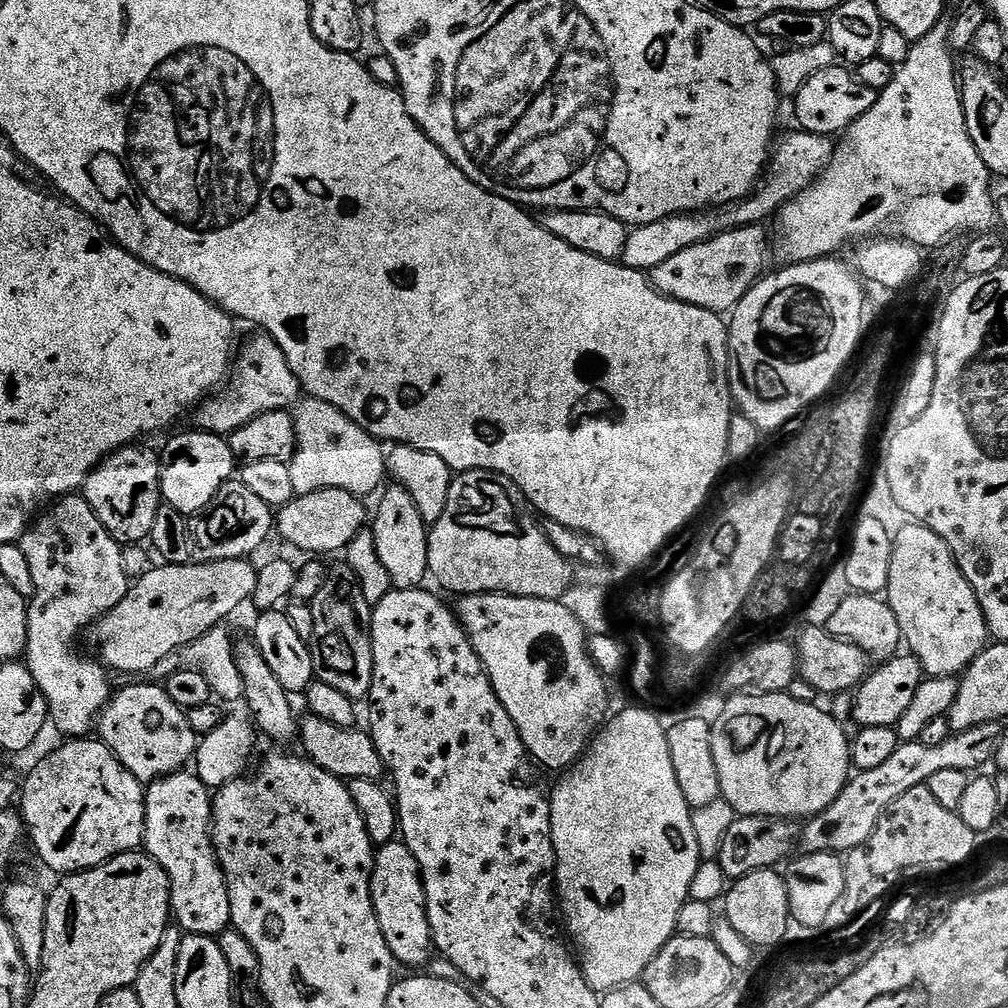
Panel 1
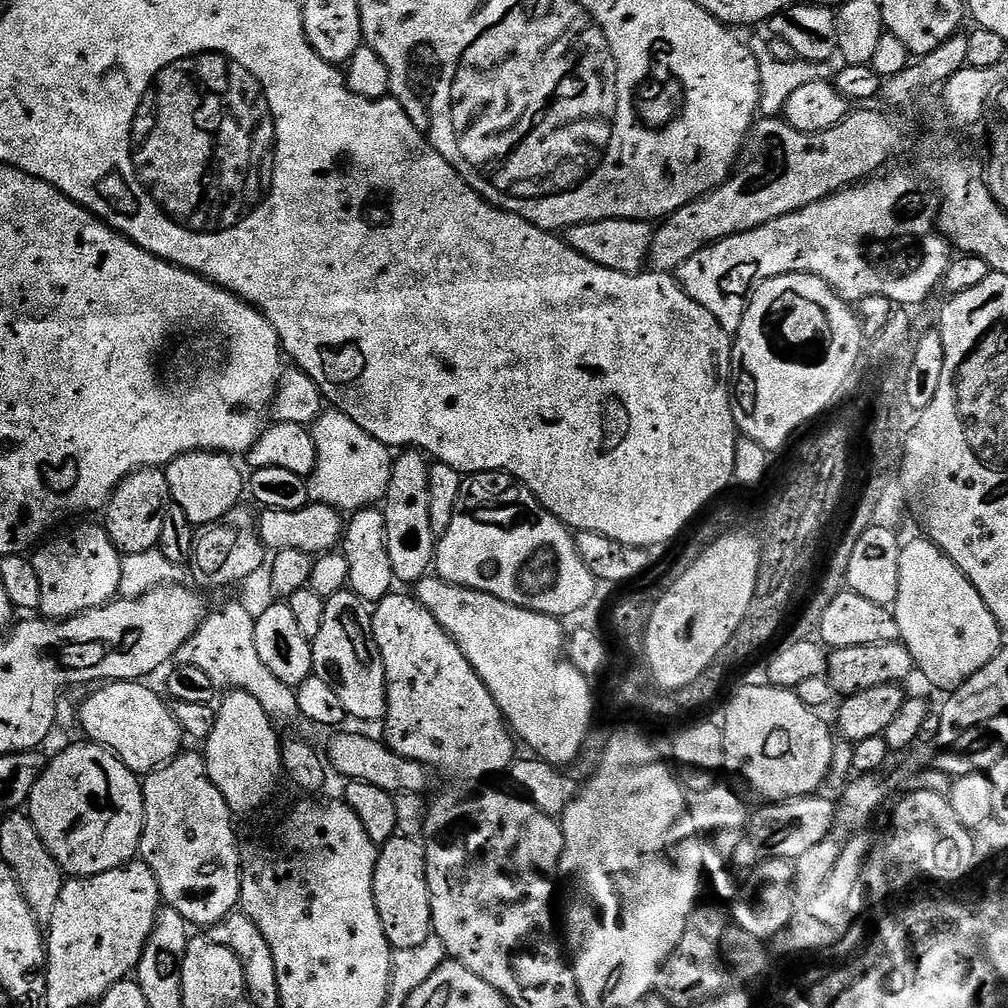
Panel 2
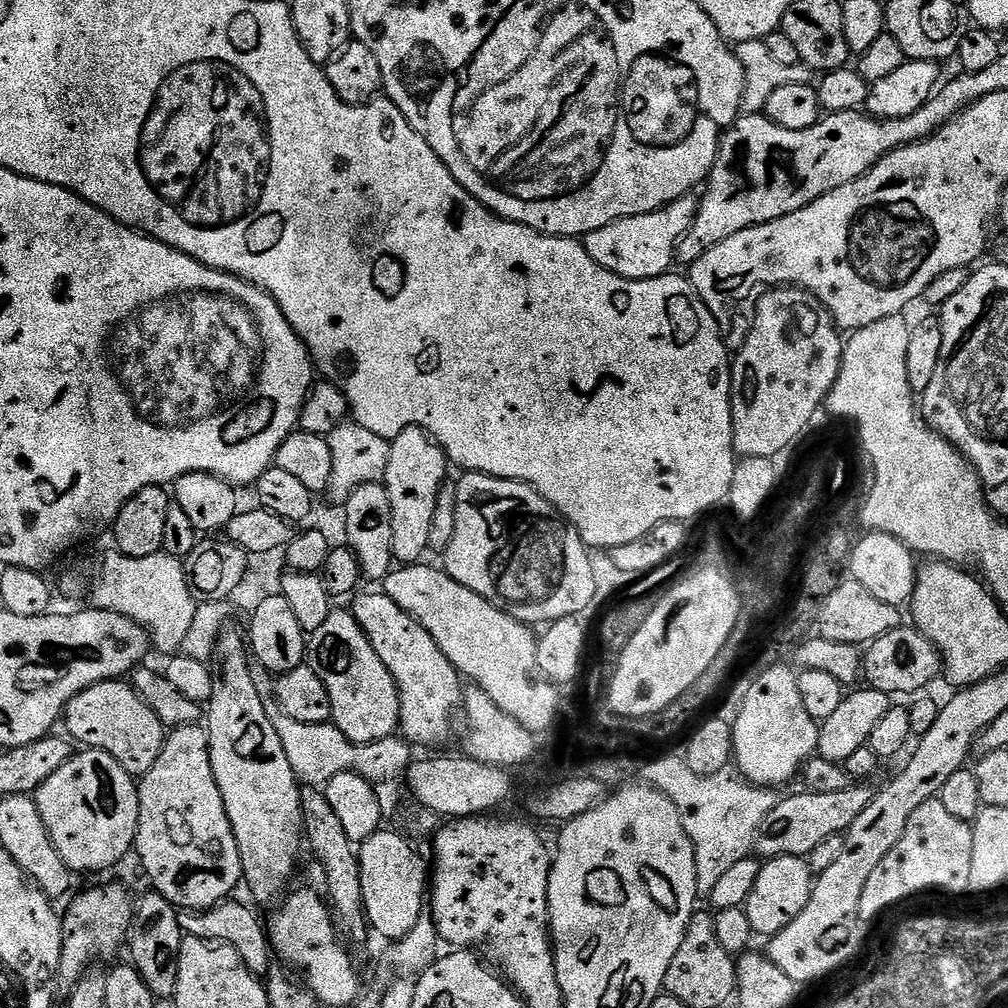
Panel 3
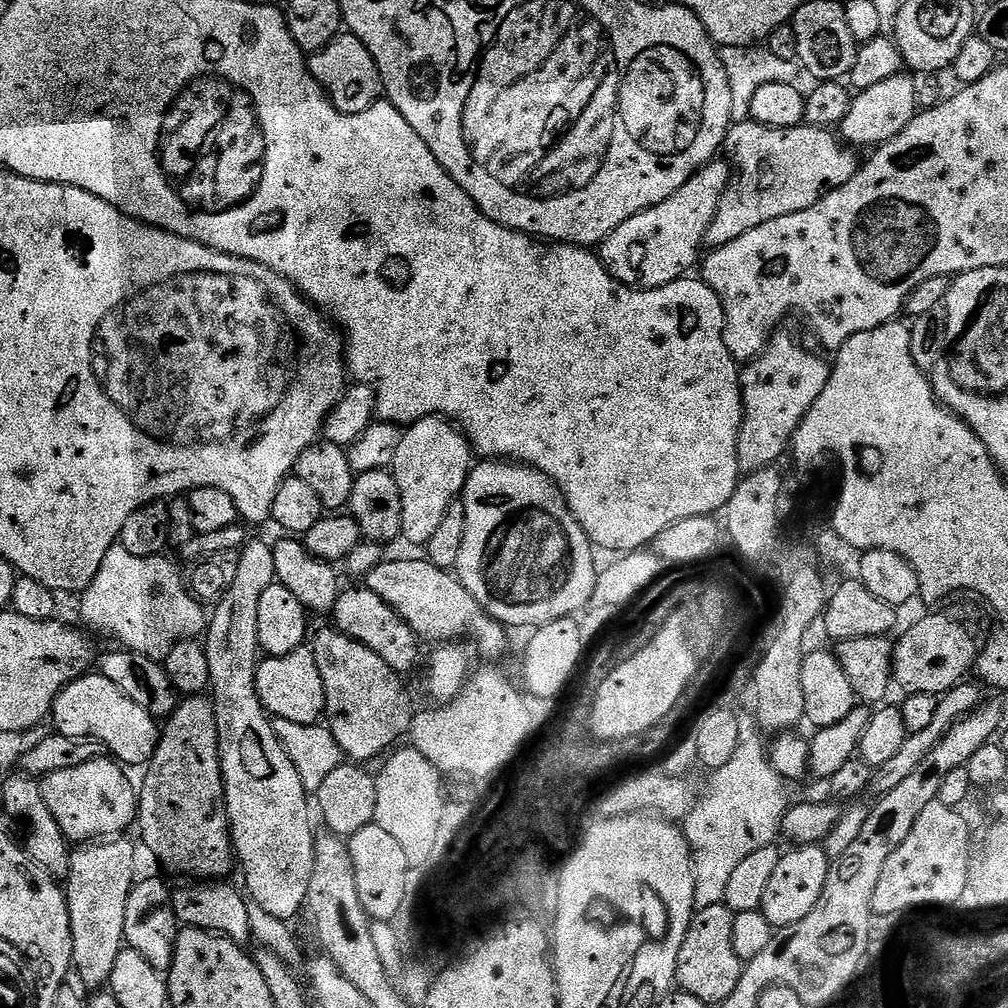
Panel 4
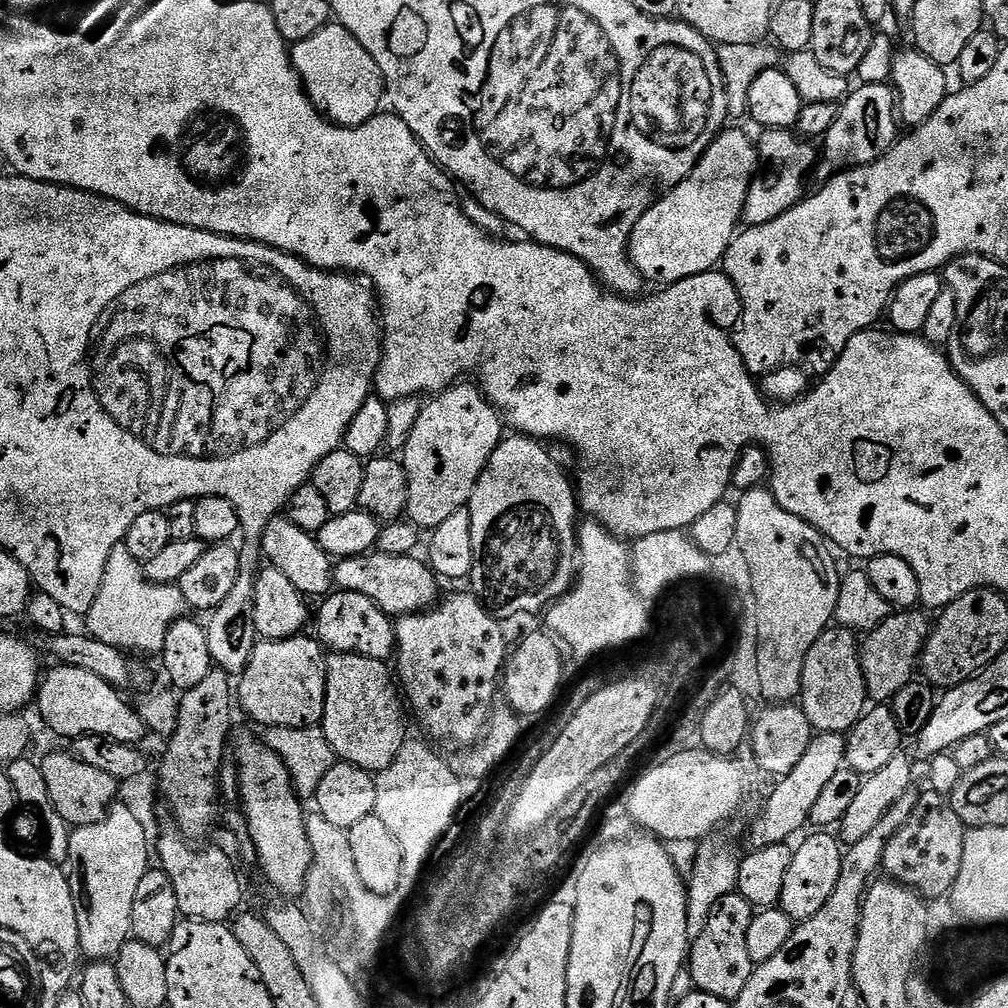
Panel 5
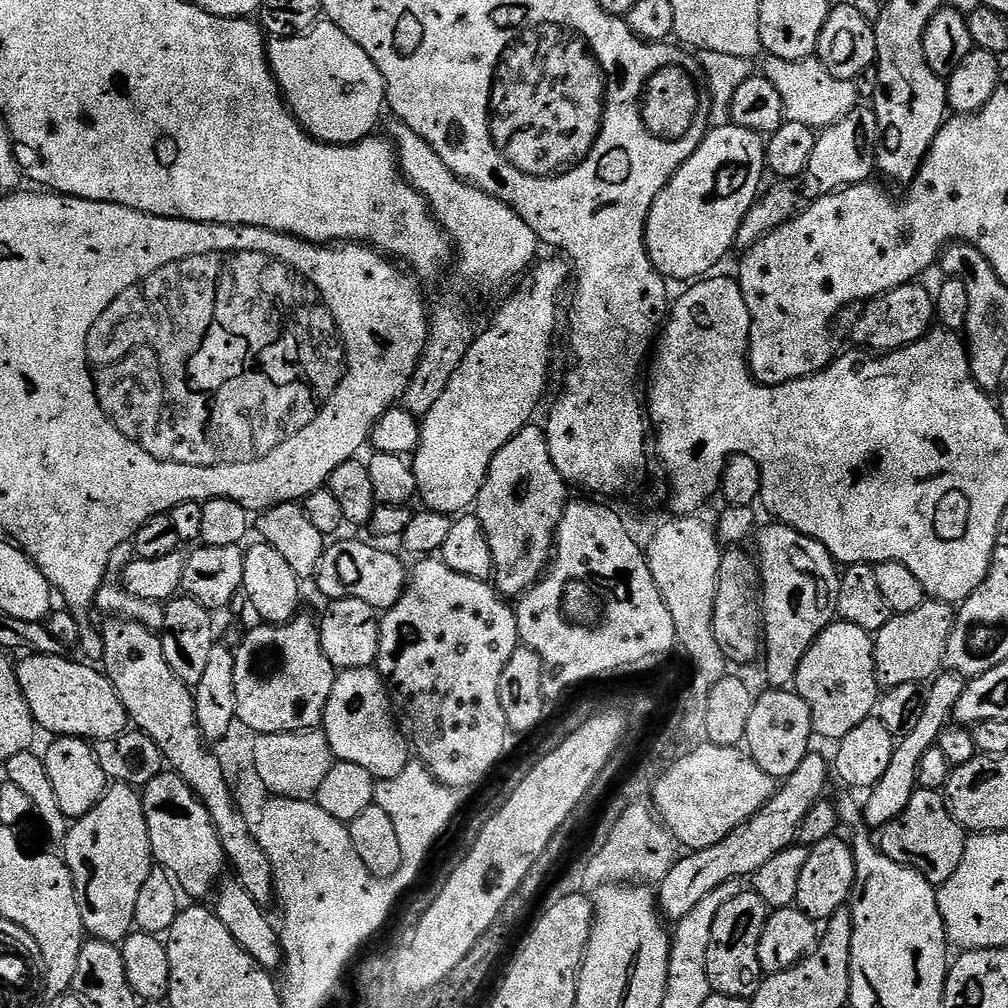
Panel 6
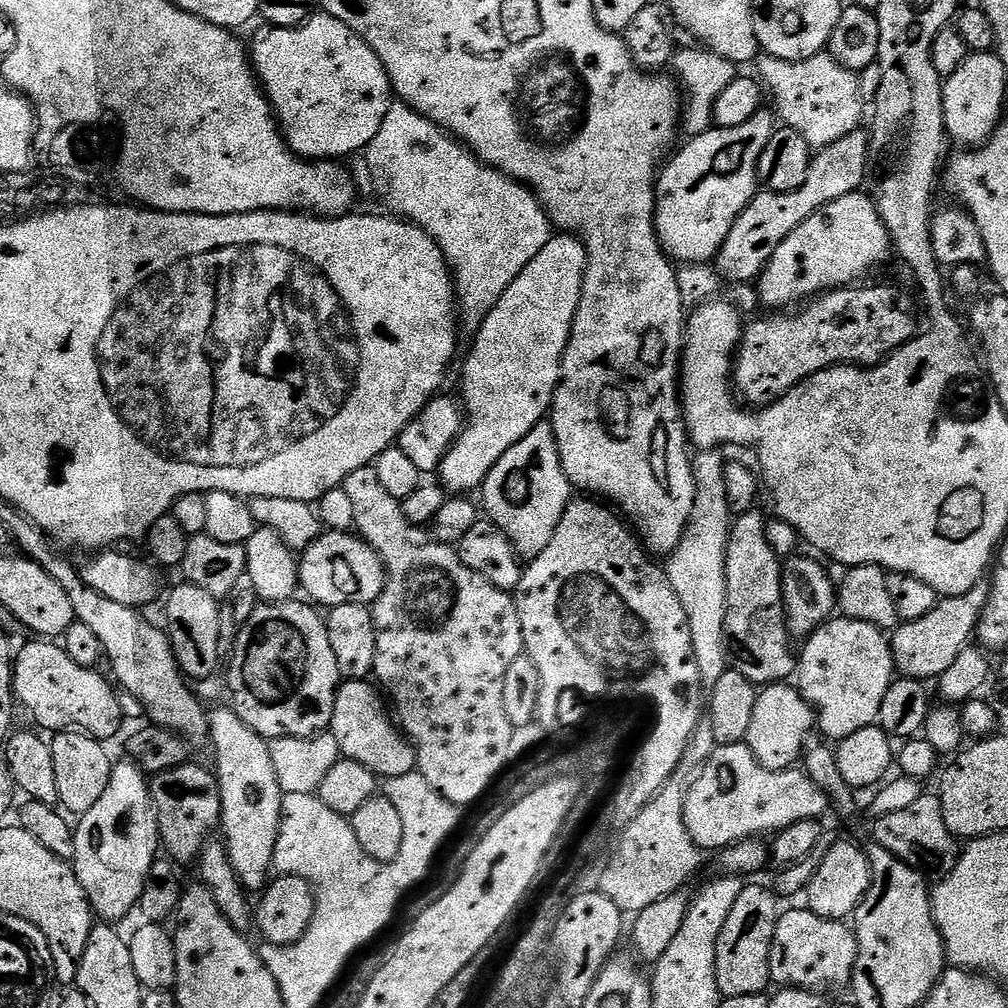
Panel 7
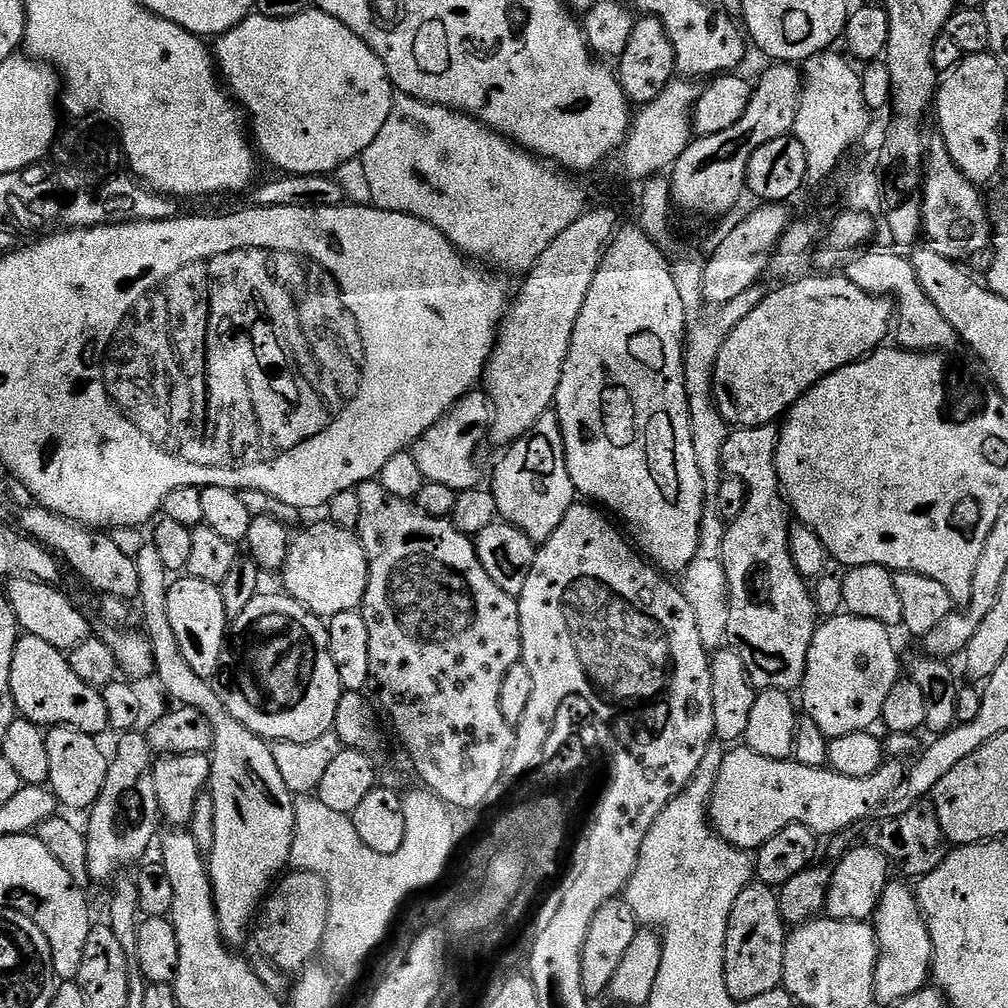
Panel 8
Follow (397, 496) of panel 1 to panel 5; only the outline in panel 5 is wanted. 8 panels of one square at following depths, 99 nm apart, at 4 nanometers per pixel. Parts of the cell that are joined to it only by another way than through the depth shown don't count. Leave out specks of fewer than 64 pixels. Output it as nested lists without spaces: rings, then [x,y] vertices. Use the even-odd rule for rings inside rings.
[[[457,382],[451,388],[433,395],[429,404],[425,403],[418,414],[418,422],[414,422],[414,430],[410,430],[410,438],[402,450],[404,473],[408,479],[408,511],[407,519],[421,530],[431,530],[442,526],[454,510],[468,507],[468,499],[474,494],[474,486],[482,474],[494,450],[500,445],[506,428],[502,417],[489,402],[487,396],[475,383]]]

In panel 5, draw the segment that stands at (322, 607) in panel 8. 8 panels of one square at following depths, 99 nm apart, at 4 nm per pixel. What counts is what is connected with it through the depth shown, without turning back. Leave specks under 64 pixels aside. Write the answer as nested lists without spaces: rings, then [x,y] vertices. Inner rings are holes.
[[[378,551],[363,556],[346,557],[335,565],[334,584],[341,592],[366,594],[366,598],[374,601],[387,616],[411,616],[433,607],[441,595],[441,585],[436,573],[423,559],[416,559],[415,555],[395,556]]]

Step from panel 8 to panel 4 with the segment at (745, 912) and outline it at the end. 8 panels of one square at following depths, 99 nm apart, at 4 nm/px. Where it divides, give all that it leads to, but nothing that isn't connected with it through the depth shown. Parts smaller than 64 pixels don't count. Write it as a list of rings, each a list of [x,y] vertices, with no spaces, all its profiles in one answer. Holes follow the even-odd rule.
[[[724,903],[699,909],[686,930],[686,938],[682,938],[682,950],[678,950],[676,984],[679,991],[692,994],[710,1006],[719,1006],[726,998],[730,998],[730,994],[734,994],[741,971],[742,962],[738,954],[734,954],[734,913]]]

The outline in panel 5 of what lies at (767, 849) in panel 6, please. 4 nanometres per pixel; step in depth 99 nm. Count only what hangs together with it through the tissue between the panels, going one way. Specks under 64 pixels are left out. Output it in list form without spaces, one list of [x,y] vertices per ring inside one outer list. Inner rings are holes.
[[[821,732],[813,735],[809,744],[805,746],[805,752],[798,758],[798,764],[788,776],[779,777],[775,781],[776,789],[768,796],[764,804],[764,813],[752,824],[753,849],[774,846],[775,844],[787,844],[792,840],[795,832],[805,831],[804,823],[809,823],[812,811],[822,790],[831,780],[834,774],[838,774],[840,768],[845,767],[846,739],[838,732]]]

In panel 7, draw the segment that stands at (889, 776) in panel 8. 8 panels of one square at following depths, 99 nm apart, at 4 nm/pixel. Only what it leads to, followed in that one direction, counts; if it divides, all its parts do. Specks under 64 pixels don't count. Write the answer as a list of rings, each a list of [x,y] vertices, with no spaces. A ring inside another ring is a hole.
[[[746,743],[722,744],[712,751],[711,760],[707,761],[707,763],[701,767],[699,776],[696,777],[693,784],[689,784],[688,786],[684,798],[684,821],[686,822],[686,830],[690,835],[692,835],[693,840],[696,841],[696,844],[700,849],[708,850],[708,848],[716,848],[715,850],[723,850],[731,848],[734,844],[740,844],[744,840],[763,837],[763,832],[768,832],[767,834],[775,834],[779,832],[780,829],[786,827],[788,824],[793,824],[794,822],[802,822],[803,820],[820,820],[821,817],[823,817],[823,812],[826,810],[829,811],[829,808],[828,795],[826,795],[818,786],[814,786],[814,782],[809,778],[807,772],[803,770],[793,770],[792,768],[778,770],[777,772],[774,770],[768,770],[759,764],[758,759],[754,756]]]

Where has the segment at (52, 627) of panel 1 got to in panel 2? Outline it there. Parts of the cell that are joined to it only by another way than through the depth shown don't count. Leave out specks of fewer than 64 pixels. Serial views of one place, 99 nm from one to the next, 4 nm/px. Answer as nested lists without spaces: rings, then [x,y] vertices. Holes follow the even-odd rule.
[[[84,524],[53,538],[45,541],[30,558],[41,587],[38,609],[41,617],[59,622],[117,599],[122,556],[103,525]]]

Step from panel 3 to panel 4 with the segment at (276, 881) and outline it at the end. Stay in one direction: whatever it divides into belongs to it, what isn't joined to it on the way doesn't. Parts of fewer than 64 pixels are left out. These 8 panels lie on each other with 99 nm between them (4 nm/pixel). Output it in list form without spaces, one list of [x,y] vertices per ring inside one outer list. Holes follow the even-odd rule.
[[[249,539],[238,559],[238,574],[234,574],[230,590],[211,609],[204,653],[210,666],[208,683],[217,720],[228,825],[235,861],[244,871],[243,887],[247,899],[258,902],[271,917],[292,922],[308,903],[317,833],[312,830],[308,813],[310,793],[302,786],[283,739],[272,729],[273,721],[264,711],[256,689],[256,665],[261,655],[258,602],[275,580],[271,547]]]

